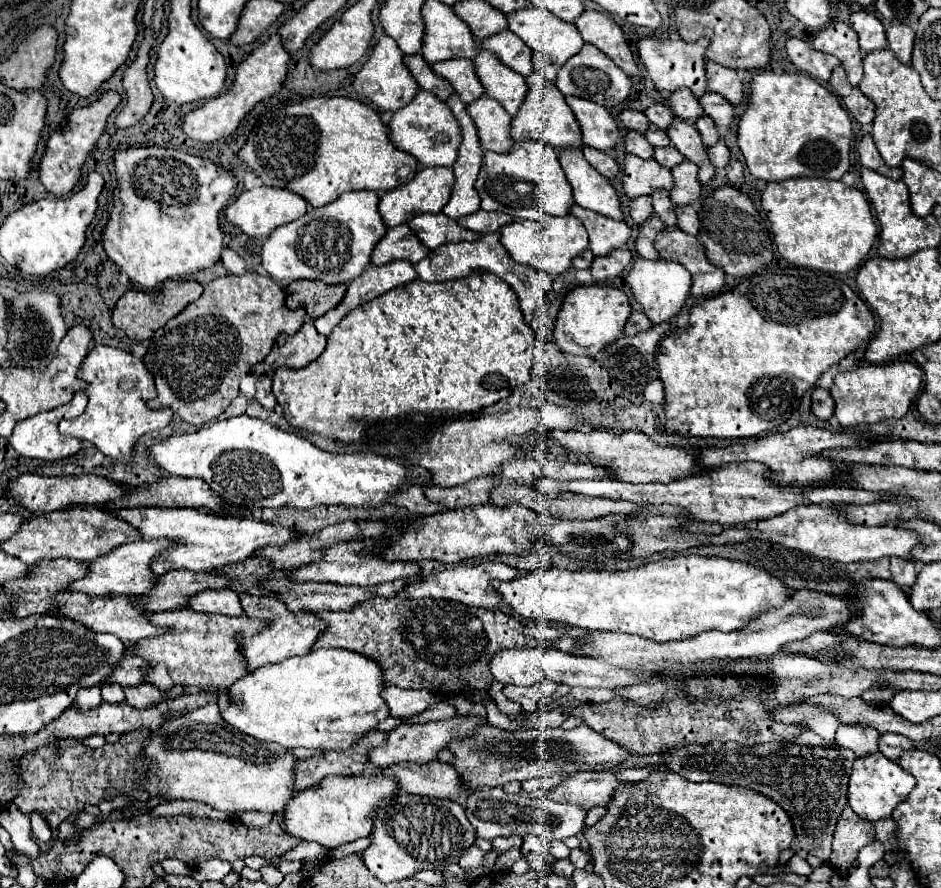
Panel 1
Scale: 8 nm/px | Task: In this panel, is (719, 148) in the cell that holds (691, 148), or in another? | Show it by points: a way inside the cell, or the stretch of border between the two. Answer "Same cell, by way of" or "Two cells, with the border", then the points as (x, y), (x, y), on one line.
Two cells, with the border (707, 147), (707, 156), (709, 157), (711, 164), (713, 164), (713, 166), (718, 171)

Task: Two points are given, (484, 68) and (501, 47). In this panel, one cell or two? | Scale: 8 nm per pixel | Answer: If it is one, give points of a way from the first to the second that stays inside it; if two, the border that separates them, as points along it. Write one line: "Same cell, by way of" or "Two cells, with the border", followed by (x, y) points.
Two cells, with the border (479, 44), (489, 50), (489, 52), (492, 52), (505, 66), (525, 77)

